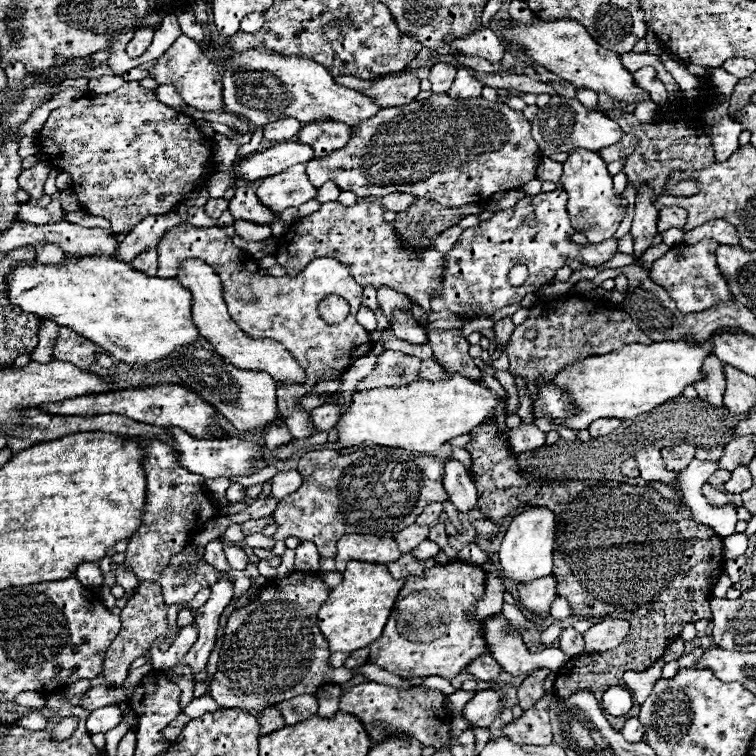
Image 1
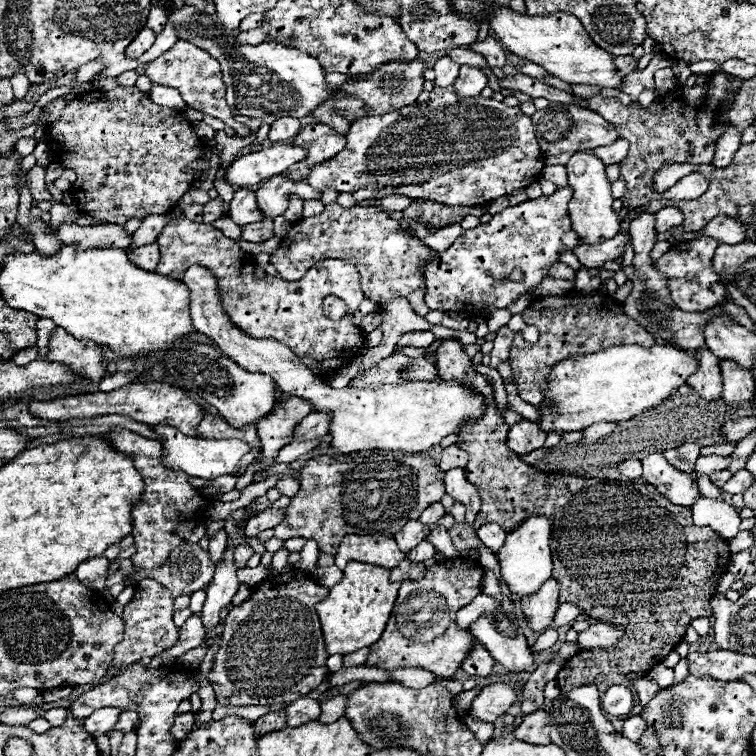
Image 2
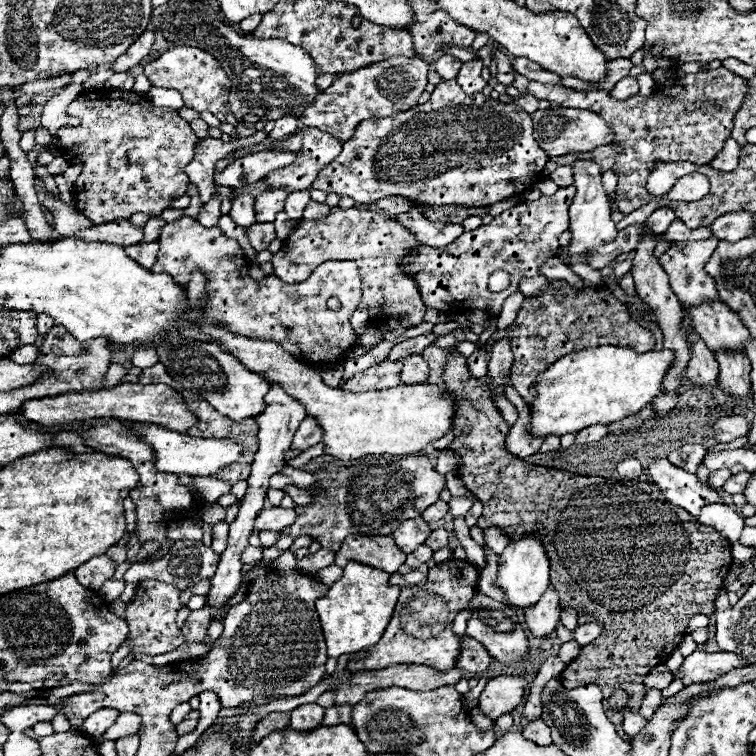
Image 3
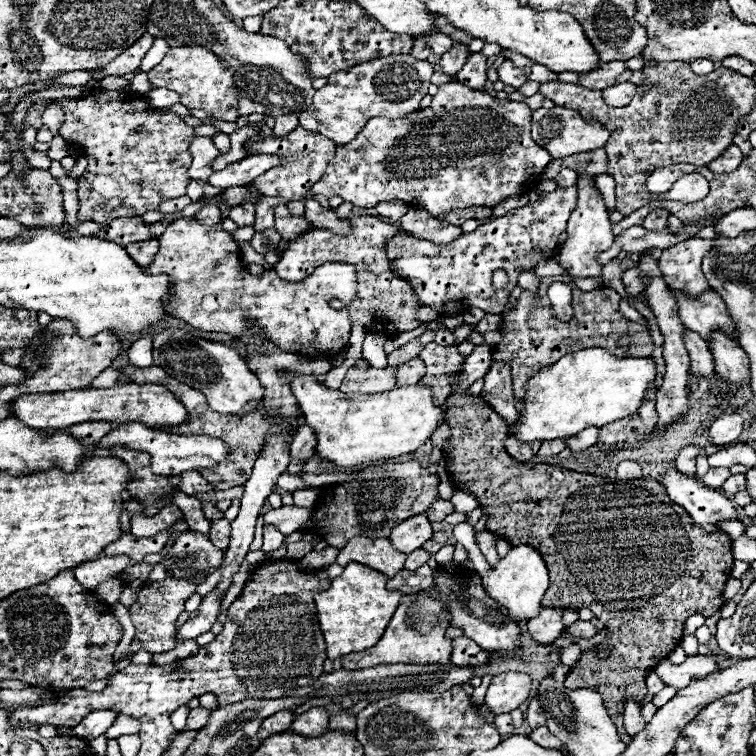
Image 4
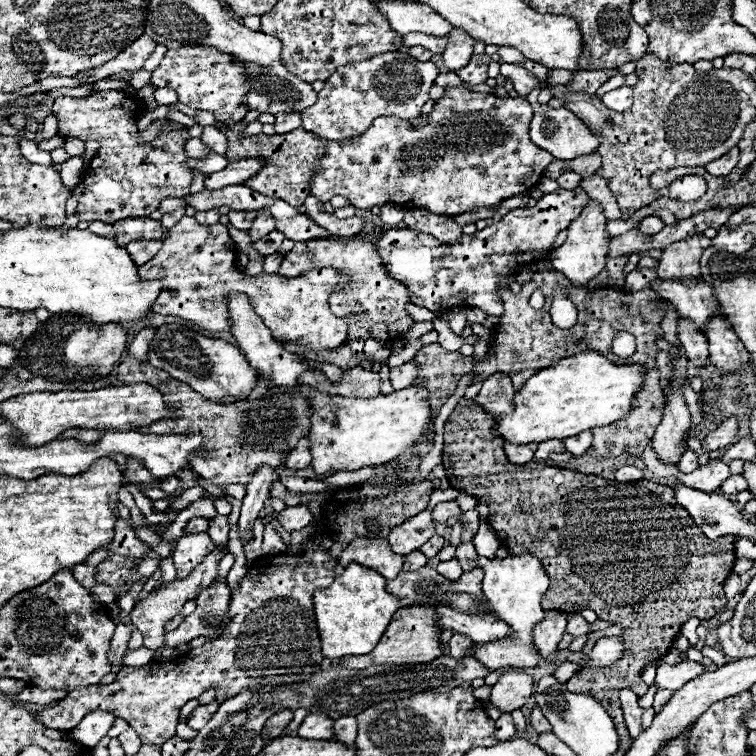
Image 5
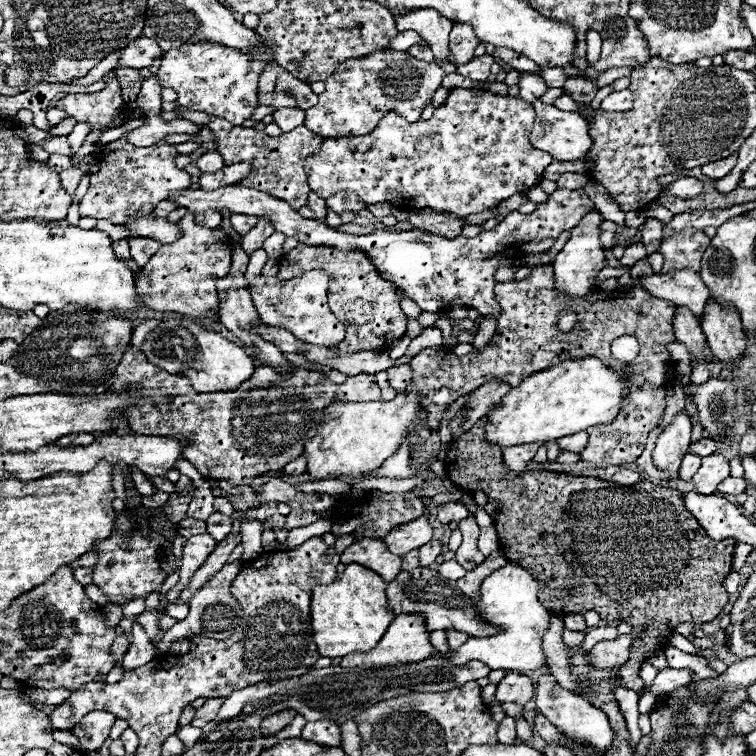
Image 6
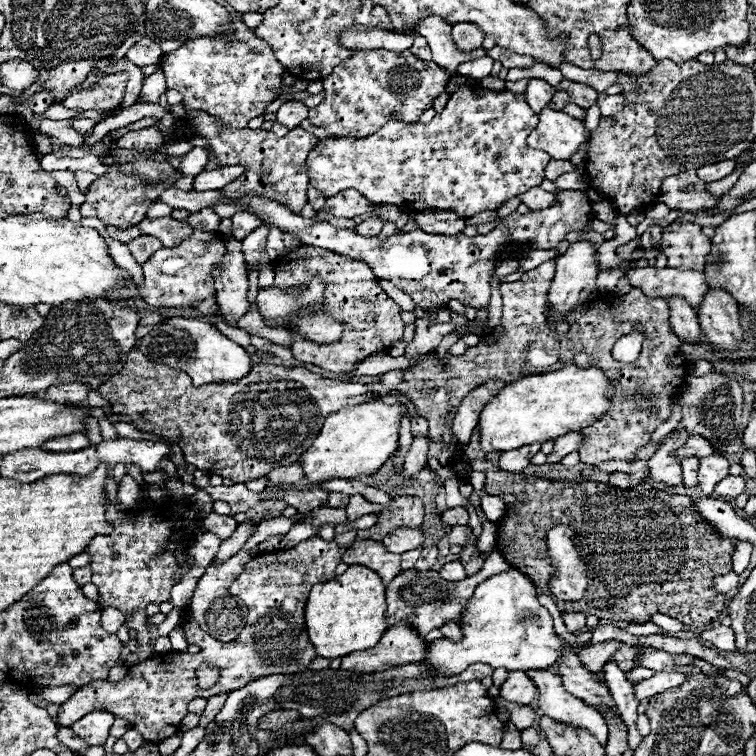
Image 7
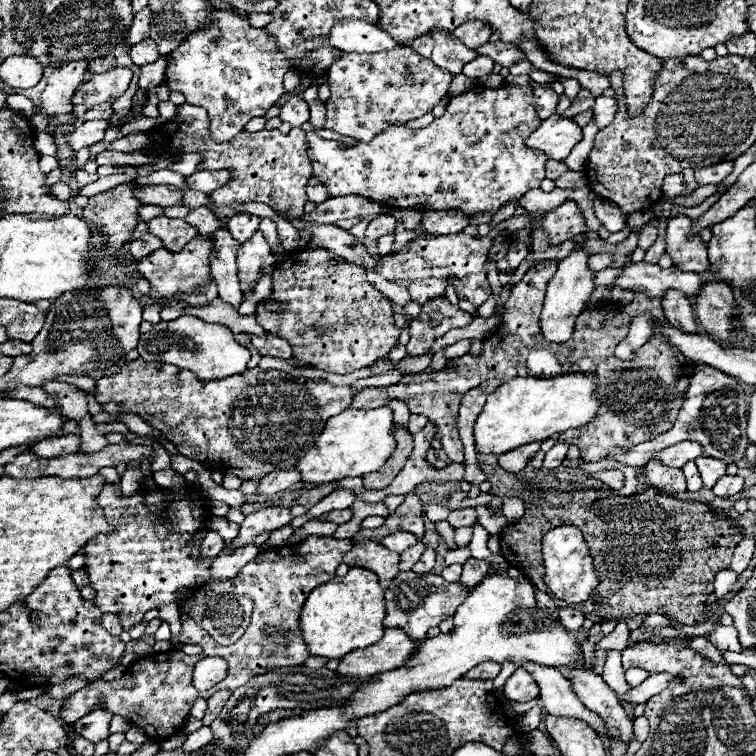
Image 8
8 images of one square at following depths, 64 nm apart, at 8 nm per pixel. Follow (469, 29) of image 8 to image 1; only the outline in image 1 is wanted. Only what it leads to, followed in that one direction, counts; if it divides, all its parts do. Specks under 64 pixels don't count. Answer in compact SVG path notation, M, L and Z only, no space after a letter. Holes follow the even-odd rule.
M436 62L432 68L430 68L430 82L432 82L432 92L436 94L444 94L450 90L454 78L456 78L456 66L448 64L448 62Z

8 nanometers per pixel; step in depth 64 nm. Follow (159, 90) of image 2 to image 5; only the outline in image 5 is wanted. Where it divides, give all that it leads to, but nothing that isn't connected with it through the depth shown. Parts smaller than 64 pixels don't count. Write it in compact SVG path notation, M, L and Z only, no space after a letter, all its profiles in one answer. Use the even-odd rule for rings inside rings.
M158 88L154 98L158 100L158 104L174 104L174 102L178 102L178 96L176 96L176 92L172 88Z

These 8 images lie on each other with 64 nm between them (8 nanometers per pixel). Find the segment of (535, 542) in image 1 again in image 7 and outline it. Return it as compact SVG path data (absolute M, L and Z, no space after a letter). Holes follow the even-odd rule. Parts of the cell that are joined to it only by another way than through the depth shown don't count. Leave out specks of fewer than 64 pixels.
M518 570L490 576L478 584L472 598L466 602L458 624L462 630L460 642L452 642L450 638L428 642L422 662L428 666L432 678L456 676L476 662L496 668L506 666L508 670L550 668L558 664L560 650L564 650L566 644L566 640L554 632L550 612L536 600L534 584Z

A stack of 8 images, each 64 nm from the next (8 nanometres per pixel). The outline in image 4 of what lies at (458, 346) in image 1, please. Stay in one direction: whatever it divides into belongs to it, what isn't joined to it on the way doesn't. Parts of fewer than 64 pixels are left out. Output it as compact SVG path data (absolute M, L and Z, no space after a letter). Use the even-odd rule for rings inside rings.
M452 394L448 406L446 422L450 426L450 438L442 444L442 452L452 486L478 498L480 506L488 512L486 528L490 532L496 532L496 536L510 542L510 546L530 544L540 550L550 572L550 588L544 594L542 606L562 610L590 608L594 616L614 632L614 638L610 640L614 648L608 662L576 664L564 686L568 690L598 690L608 714L612 718L622 716L626 682L620 680L644 680L648 670L662 662L682 640L684 622L692 614L710 618L724 606L722 590L734 562L732 540L726 534L704 534L686 510L668 498L664 484L656 480L610 480L550 464L534 466L516 462L504 450L508 438L506 420L500 418L480 396Z

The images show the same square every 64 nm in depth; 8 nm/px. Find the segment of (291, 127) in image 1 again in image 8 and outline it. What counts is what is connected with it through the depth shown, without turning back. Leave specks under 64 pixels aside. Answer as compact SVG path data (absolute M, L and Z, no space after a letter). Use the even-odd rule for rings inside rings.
M292 96L280 110L280 118L282 122L290 122L294 128L302 126L304 122L308 122L310 112L308 112L308 104L302 100L302 96Z

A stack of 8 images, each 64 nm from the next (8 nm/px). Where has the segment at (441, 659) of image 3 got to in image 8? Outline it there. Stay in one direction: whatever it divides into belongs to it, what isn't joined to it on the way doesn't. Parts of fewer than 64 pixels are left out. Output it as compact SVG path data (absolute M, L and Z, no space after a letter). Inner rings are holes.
M388 628L382 640L374 646L352 650L352 654L340 658L336 674L342 676L346 682L356 682L358 678L368 678L382 670L392 670L404 664L412 656L412 650L416 650L416 642L408 638L404 630Z

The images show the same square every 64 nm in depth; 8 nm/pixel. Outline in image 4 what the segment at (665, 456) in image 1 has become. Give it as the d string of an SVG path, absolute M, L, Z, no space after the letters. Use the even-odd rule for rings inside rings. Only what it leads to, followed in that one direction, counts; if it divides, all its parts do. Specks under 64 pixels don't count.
M686 446L674 460L676 470L682 474L694 474L696 472L696 456L698 456L698 446Z

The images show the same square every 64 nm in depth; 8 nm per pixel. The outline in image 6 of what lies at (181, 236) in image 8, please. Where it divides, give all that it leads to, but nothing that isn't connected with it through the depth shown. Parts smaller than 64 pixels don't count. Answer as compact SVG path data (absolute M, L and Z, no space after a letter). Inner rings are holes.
M138 218L136 222L128 222L126 228L132 232L132 236L144 236L144 238L156 238L162 244L176 242L178 236L182 236L182 230L178 224L168 222L166 218Z

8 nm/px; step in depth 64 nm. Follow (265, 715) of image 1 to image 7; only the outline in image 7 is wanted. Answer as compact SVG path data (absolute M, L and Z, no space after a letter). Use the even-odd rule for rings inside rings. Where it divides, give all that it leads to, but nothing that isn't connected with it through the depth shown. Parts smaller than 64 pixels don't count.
M276 710L276 712L268 712L266 716L262 716L258 720L258 726L262 730L276 730L284 724L290 724L290 722L298 720L298 718L300 718L300 712L296 712L296 710Z

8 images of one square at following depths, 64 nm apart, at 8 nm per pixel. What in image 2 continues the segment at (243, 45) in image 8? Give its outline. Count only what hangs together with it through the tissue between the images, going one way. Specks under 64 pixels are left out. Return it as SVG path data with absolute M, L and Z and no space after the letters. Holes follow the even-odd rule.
M178 40L168 52L164 52L162 56L158 56L156 60L146 64L146 76L152 80L152 84L176 88L182 94L188 108L194 108L202 114L220 118L226 126L236 128L238 134L240 134L240 130L244 130L244 126L234 120L234 116L226 104L226 86L222 80L220 64L206 50L200 50L198 46L192 46L190 42Z

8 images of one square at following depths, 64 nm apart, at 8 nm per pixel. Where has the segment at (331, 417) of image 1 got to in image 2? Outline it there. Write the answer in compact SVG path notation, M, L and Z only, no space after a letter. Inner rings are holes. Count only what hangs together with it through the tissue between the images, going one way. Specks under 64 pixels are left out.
M312 412L296 426L294 442L318 440L328 434L328 426L330 426L330 416L326 412Z

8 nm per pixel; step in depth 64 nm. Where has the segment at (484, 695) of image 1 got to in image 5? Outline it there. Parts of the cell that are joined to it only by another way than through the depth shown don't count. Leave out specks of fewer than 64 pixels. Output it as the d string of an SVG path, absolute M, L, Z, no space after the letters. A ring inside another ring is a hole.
M506 672L492 686L490 704L502 712L512 712L522 708L532 696L532 676L524 672Z

